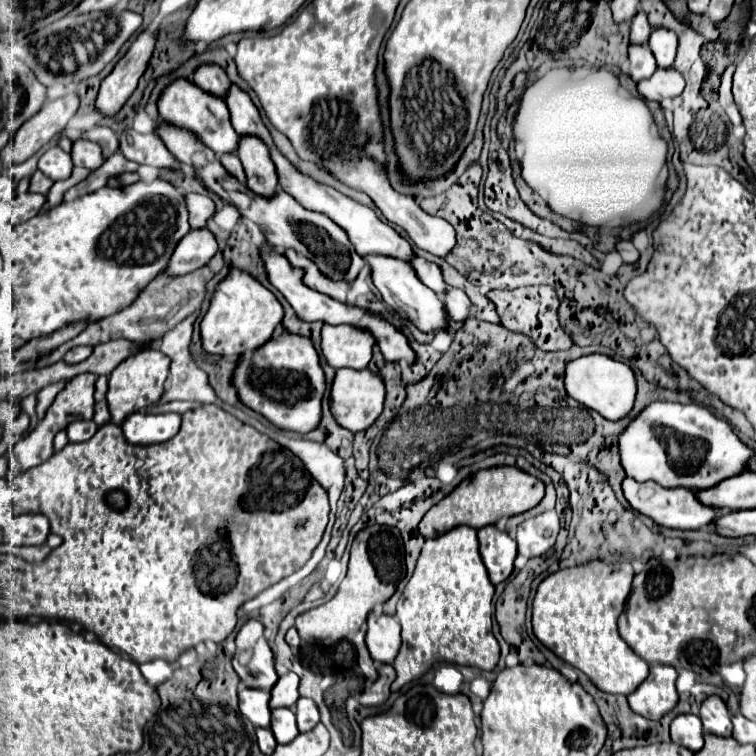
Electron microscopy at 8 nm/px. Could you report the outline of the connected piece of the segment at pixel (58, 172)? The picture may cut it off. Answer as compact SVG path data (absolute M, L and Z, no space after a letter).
M53 146L41 156L39 170L45 172L45 176L49 176L51 180L63 180L69 176L71 158L59 146Z

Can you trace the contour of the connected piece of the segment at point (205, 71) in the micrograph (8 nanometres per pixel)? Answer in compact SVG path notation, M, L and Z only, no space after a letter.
M207 64L207 66L201 66L195 76L193 76L193 82L207 94L211 96L217 96L217 98L227 98L227 92L231 88L231 80L227 78L225 70L215 66L215 64Z

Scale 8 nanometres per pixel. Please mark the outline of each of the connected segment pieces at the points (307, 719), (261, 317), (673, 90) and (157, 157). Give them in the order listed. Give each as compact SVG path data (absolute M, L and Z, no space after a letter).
M299 698L297 700L297 726L299 726L299 732L311 732L319 722L321 722L319 708L313 704L313 700Z
M231 268L231 272L217 284L211 296L211 306L201 320L201 346L205 352L221 356L241 356L247 350L263 346L275 326L283 318L283 306L271 290L267 290L249 272Z
M657 68L653 76L637 82L639 94L645 100L655 100L655 102L661 102L665 98L675 98L683 92L683 88L685 80L681 72L677 72L675 68Z
M131 128L131 130L125 130L119 140L121 140L119 144L121 154L131 162L149 164L159 170L171 170L171 172L177 172L183 168L181 162L167 150L165 142L155 132L139 134Z

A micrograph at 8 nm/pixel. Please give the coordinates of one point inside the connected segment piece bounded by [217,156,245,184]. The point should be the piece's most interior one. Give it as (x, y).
(231, 163)

